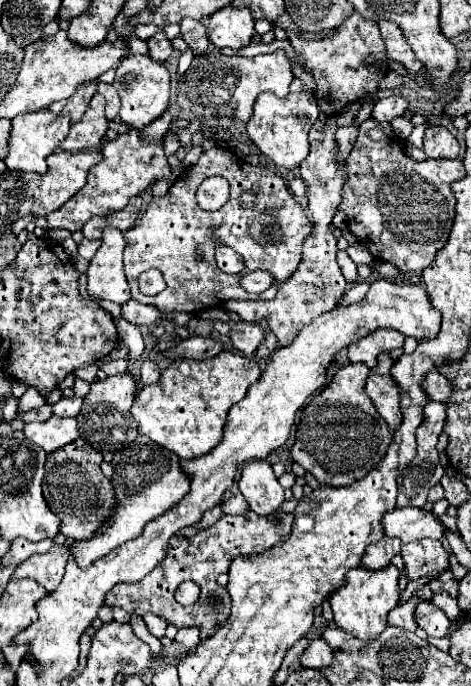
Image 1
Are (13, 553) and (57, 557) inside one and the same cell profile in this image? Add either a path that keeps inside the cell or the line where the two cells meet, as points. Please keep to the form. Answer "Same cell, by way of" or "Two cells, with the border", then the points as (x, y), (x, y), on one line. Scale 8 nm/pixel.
Two cells, with the border (17, 565), (25, 562), (30, 556), (49, 552), (55, 545), (67, 545)

